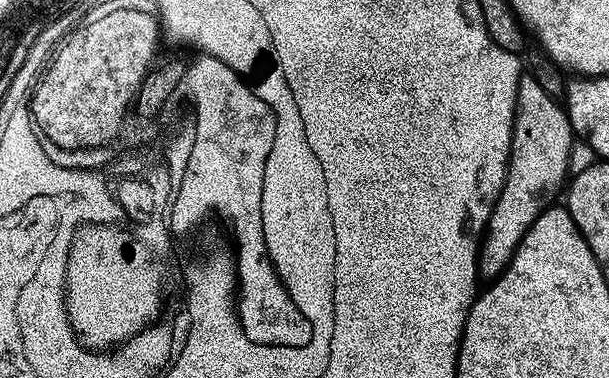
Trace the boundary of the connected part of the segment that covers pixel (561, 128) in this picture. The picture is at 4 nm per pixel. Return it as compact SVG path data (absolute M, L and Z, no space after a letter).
M530 75L520 76L519 80L523 83L523 105L515 105L511 161L507 164L507 178L486 226L487 238L483 241L483 254L479 257L484 271L491 274L496 272L497 267L511 262L528 227L554 202L551 200L558 193L560 196L569 177L567 160L571 154L573 134L566 108L548 94L543 97L545 91L541 87L535 89L535 81Z

